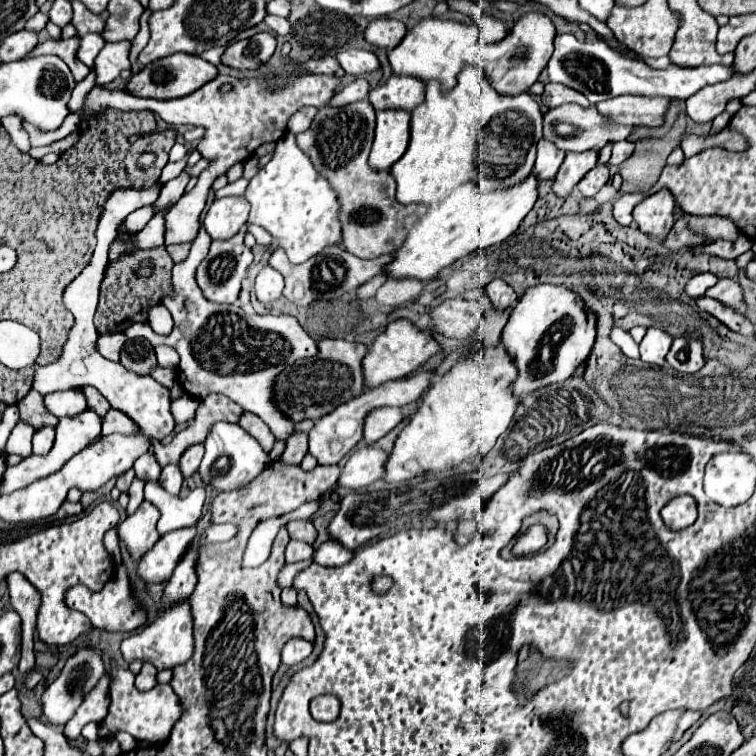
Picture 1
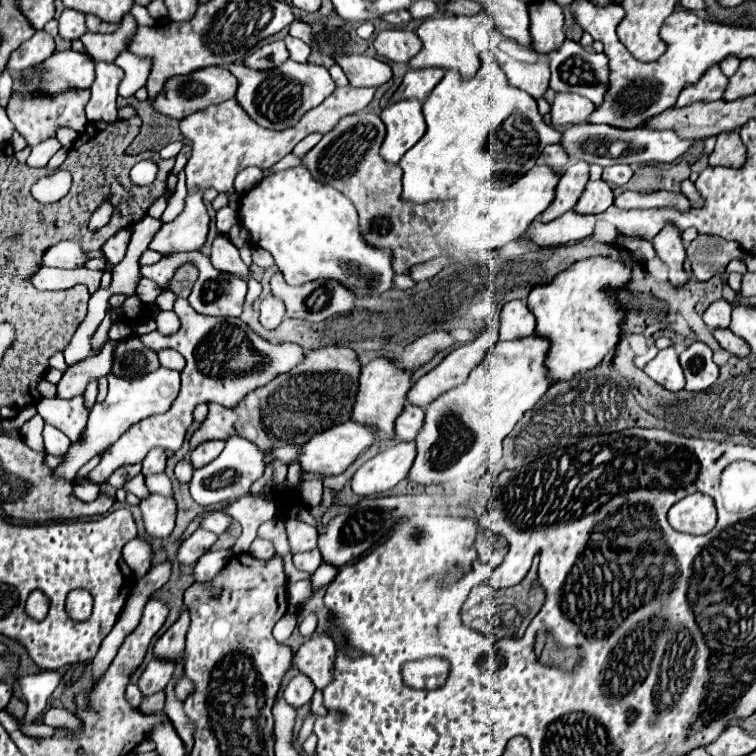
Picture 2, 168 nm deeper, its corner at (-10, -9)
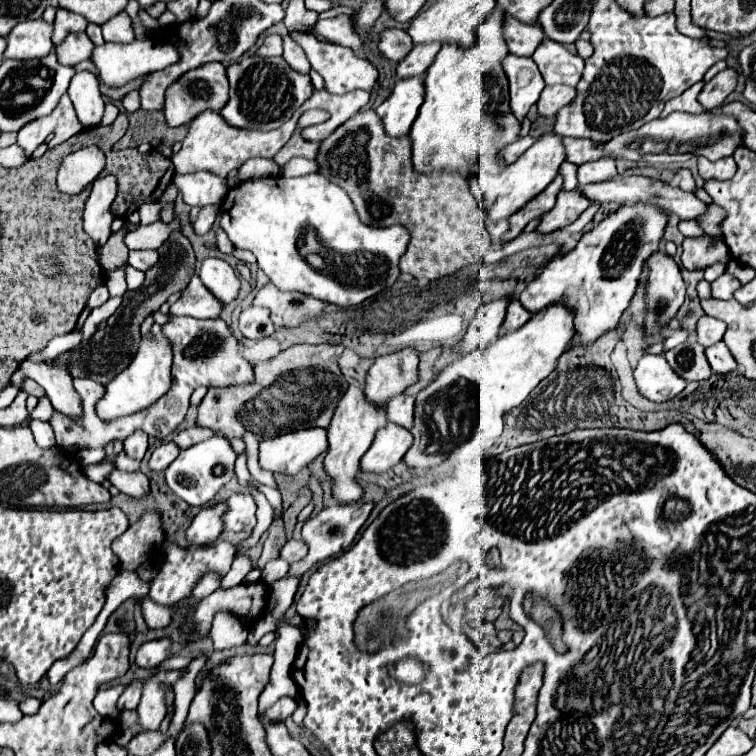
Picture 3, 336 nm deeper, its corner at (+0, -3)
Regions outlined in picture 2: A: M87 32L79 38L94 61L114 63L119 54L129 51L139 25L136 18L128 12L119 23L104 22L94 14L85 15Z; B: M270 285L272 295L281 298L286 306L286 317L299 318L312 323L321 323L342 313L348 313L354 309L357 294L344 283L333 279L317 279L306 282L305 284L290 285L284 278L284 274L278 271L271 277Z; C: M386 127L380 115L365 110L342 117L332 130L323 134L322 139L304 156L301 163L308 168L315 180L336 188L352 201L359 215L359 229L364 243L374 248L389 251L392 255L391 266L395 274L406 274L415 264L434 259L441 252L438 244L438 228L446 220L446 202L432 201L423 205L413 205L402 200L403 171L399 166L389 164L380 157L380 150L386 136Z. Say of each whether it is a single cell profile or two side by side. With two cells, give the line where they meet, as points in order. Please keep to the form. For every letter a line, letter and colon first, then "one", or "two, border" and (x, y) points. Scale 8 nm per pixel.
A: two, border (117, 23), (117, 27), (110, 33), (101, 34), (99, 32), (87, 31)
B: one
C: one

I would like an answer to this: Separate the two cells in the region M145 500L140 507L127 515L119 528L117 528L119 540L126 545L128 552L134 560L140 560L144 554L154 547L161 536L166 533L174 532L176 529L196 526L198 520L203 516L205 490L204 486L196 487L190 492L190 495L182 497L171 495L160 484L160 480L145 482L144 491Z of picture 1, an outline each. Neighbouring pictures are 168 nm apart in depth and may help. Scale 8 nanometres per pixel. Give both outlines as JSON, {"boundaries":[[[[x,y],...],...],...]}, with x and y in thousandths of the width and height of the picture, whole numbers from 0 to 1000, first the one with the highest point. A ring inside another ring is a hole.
{"boundaries":[[[[212,635],[197,636],[192,638],[190,656],[193,663],[198,663],[210,675],[208,701],[212,709],[233,700],[259,696],[271,677],[270,643],[259,644],[251,655],[241,657],[221,652]]],[[[190,661],[185,671],[177,679],[168,681],[155,698],[157,714],[165,718],[177,741],[185,741],[212,713],[208,701],[209,689],[209,672],[205,672],[198,663]]]]}

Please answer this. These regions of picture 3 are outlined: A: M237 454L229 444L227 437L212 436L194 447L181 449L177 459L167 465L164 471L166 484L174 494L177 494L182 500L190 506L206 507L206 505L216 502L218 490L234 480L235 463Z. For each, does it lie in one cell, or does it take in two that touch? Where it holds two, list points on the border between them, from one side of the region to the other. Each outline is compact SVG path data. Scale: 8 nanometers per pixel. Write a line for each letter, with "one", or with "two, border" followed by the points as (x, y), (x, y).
A: one

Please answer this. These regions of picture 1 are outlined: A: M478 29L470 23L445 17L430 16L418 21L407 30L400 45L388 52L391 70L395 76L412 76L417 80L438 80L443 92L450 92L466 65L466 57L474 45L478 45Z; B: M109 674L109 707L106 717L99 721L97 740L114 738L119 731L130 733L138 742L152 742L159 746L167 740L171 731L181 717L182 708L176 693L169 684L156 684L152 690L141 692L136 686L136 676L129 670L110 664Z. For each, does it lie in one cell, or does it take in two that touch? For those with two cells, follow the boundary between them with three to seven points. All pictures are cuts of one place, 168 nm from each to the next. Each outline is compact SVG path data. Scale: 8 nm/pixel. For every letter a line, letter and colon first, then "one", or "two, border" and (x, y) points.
A: one
B: one

